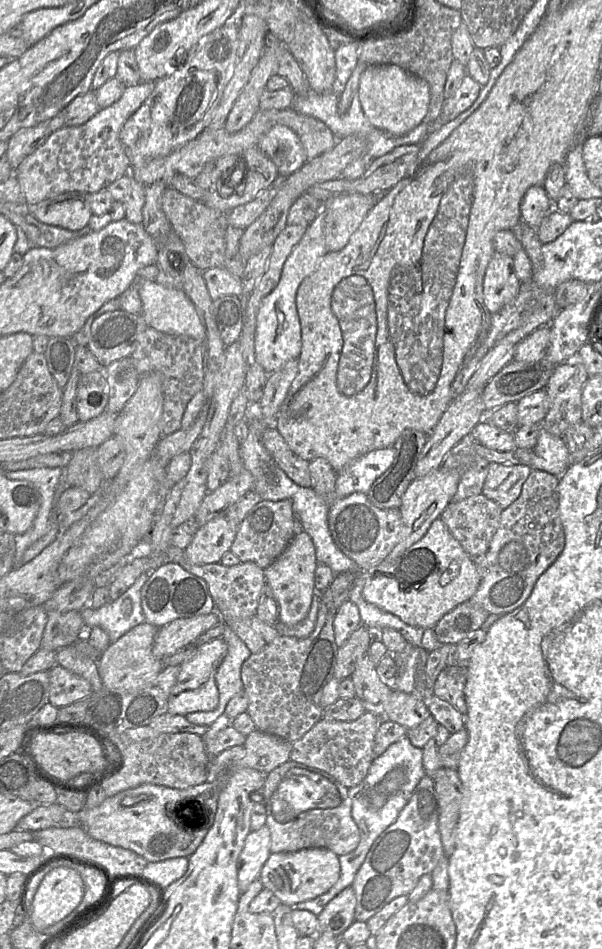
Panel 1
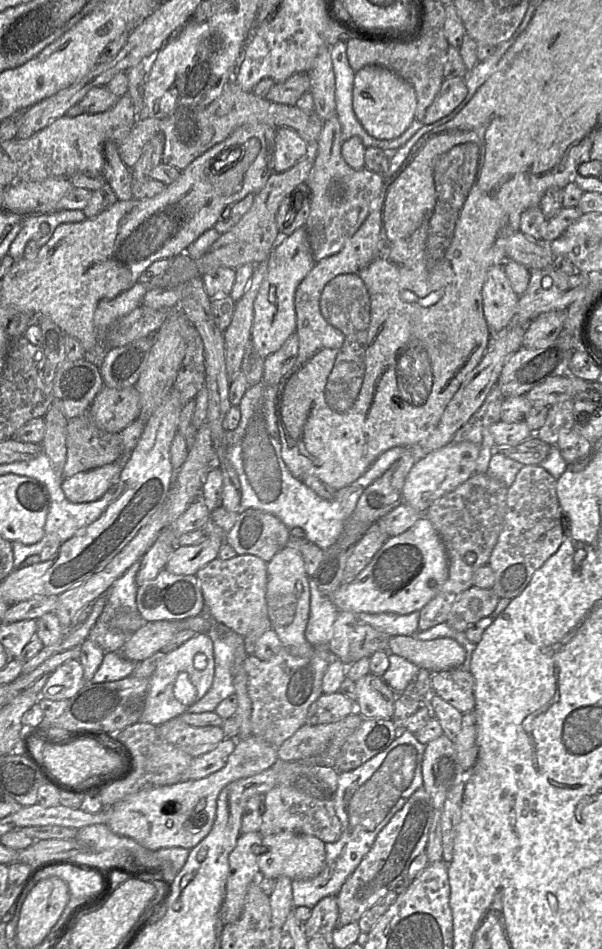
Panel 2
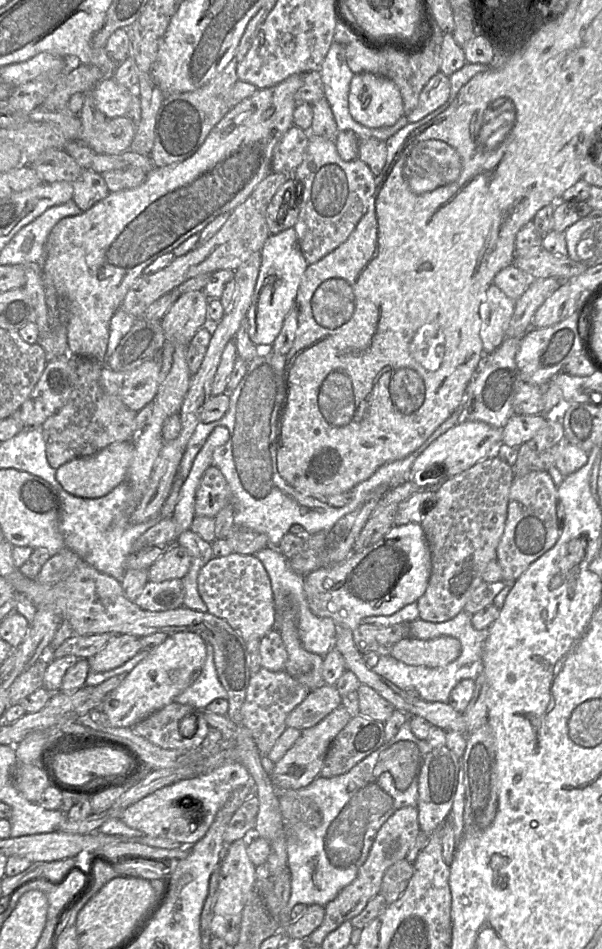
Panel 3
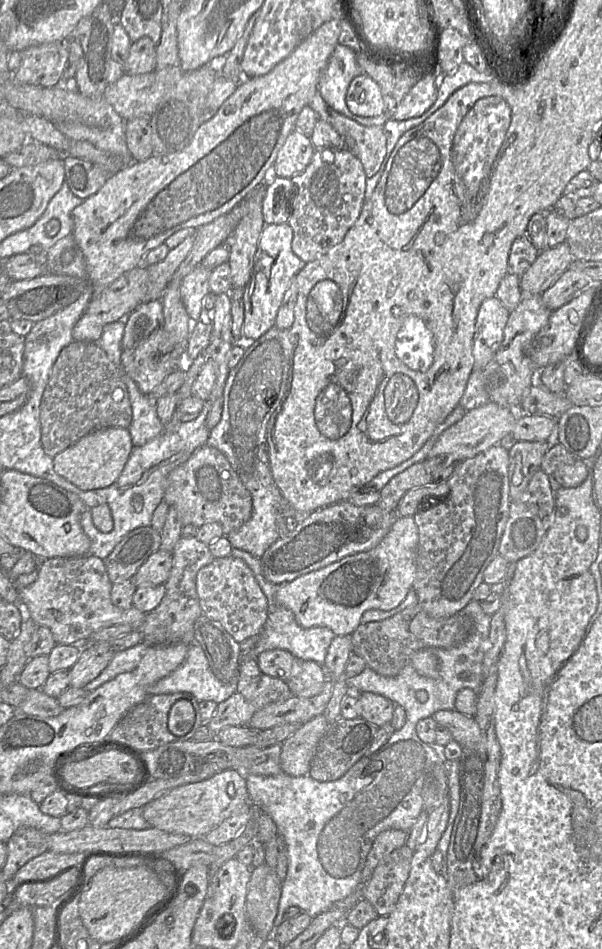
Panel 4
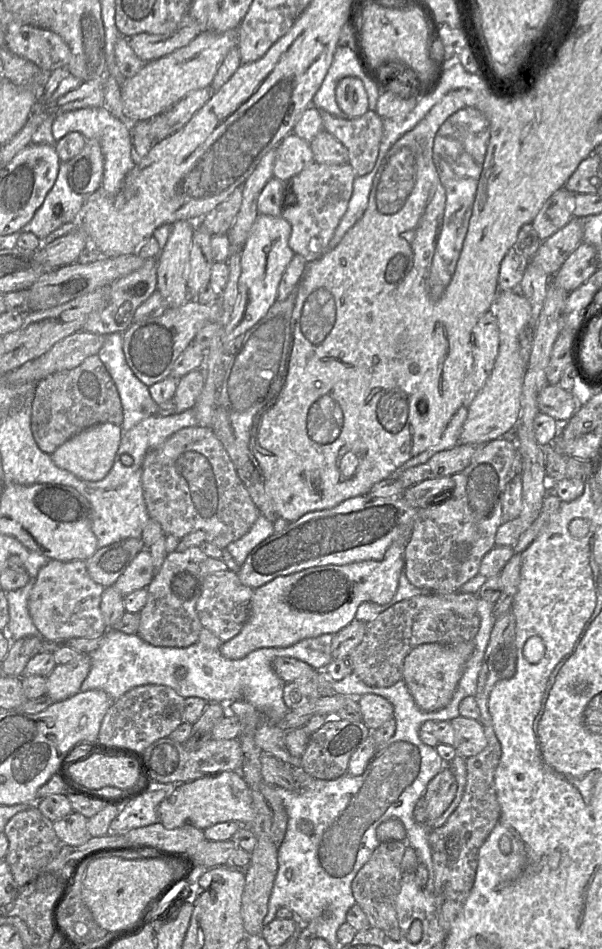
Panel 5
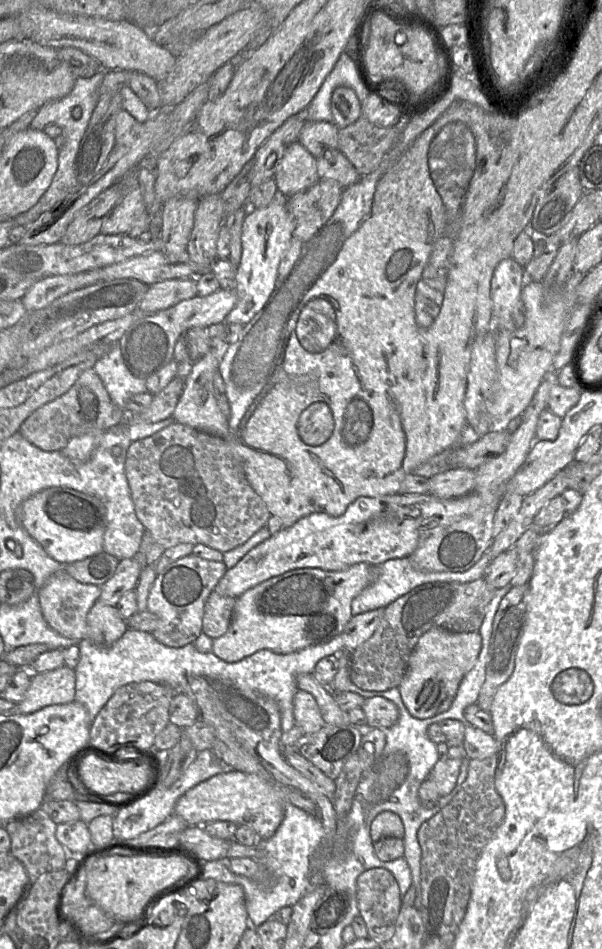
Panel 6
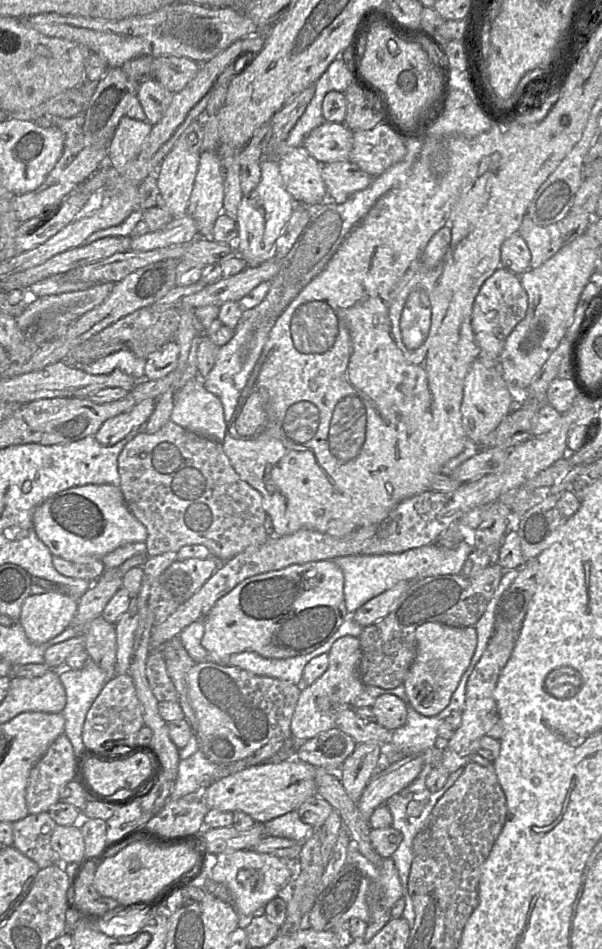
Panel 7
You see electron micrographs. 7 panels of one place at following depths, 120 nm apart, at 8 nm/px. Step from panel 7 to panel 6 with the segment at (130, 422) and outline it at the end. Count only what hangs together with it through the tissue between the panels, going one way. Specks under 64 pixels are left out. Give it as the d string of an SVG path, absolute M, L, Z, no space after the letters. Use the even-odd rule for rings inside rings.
M176 377L163 390L153 395L150 406L138 415L146 422L163 421L173 416L184 388L184 380Z

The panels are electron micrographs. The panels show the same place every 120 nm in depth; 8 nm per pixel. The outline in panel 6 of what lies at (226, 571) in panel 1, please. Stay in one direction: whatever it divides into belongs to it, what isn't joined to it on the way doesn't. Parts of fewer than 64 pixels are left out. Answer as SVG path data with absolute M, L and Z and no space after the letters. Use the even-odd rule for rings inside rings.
M212 591L204 605L202 632L212 640L223 636L229 629L237 598Z

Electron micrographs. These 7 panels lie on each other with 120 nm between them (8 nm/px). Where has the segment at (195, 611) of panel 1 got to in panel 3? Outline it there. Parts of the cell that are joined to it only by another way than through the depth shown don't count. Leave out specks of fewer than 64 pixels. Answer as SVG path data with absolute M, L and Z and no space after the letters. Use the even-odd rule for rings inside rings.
M181 579L162 582L149 581L141 594L134 600L144 610L166 611L181 608L184 605L184 588Z

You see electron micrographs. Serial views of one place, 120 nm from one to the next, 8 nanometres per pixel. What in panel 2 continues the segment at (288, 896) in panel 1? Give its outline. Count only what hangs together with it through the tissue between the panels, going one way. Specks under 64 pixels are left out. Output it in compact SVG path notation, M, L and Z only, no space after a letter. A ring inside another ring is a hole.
M282 831L262 839L263 852L258 857L262 876L276 880L286 876L291 880L309 879L317 876L325 867L325 843L314 836Z

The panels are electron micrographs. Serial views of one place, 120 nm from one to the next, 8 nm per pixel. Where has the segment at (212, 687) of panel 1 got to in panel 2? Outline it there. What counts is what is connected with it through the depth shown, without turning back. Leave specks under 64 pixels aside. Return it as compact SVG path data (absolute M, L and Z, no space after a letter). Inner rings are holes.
M198 633L175 650L166 653L149 678L146 703L139 722L159 726L185 713L210 689L214 667L213 641L205 633Z

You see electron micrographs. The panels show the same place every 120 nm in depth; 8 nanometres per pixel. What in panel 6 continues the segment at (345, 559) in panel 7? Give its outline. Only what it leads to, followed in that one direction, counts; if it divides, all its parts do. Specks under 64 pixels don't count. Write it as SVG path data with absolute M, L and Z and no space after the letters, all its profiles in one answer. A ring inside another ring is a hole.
M484 553L481 559L470 569L464 572L427 572L416 570L411 565L408 557L388 560L384 563L372 565L371 582L352 600L352 615L361 614L377 608L385 608L397 598L407 594L415 587L427 582L457 582L468 583L483 578L491 562L488 553Z

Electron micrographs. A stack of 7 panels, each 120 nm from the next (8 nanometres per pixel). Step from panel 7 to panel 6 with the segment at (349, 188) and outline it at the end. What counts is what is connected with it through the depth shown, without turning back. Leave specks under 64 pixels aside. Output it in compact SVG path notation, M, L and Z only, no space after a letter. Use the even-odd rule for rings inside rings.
M339 149L328 150L317 157L316 165L320 179L333 180L342 188L347 188L362 177Z

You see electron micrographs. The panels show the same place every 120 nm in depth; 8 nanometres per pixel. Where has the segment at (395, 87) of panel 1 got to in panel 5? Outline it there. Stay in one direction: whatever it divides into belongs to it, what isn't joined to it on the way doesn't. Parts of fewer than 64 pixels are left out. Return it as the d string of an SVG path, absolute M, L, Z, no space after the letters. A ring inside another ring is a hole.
M346 77L338 83L336 102L339 108L352 119L361 117L369 109L364 84L356 77Z

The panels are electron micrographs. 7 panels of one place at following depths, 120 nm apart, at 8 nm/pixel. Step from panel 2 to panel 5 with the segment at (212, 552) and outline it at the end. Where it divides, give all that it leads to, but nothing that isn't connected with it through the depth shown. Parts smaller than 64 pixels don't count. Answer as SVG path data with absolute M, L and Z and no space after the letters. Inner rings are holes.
M144 549L133 559L114 586L124 597L136 590L147 589L155 576L151 553Z

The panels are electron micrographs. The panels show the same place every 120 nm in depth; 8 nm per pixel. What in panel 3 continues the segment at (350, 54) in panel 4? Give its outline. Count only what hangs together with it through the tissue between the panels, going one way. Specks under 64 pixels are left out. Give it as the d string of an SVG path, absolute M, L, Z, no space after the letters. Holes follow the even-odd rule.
M333 41L320 67L324 97L332 110L339 132L352 131L358 139L377 138L388 140L409 122L401 116L390 127L368 128L356 122L349 112L350 82L355 75L348 66L345 46Z

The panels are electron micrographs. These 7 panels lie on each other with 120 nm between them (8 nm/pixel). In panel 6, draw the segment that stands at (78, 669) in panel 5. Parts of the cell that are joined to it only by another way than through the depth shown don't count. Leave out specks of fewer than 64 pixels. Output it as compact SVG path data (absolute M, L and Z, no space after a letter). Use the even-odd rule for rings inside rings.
M62 666L44 673L33 673L23 701L17 703L17 714L27 715L50 705L75 701L74 669Z

